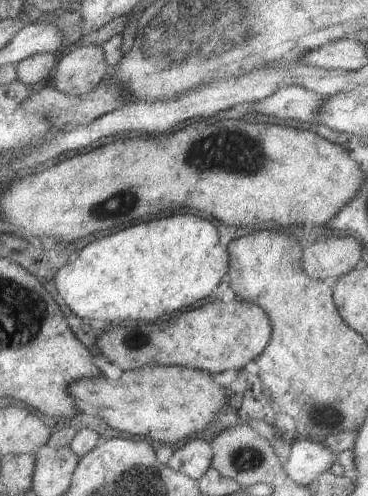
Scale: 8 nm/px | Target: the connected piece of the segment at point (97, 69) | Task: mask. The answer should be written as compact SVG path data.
M96 44L89 46L77 45L74 51L69 52L59 61L53 78L56 87L60 91L74 96L84 96L91 94L108 77L109 69L110 65L107 62L103 46Z

